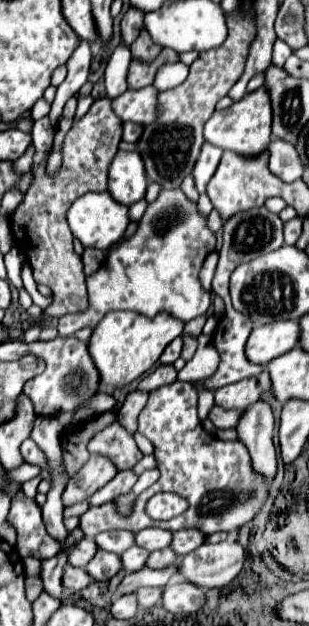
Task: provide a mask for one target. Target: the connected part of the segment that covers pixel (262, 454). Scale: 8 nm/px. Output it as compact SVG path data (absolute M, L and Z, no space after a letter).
M263 399L253 403L253 407L247 407L245 415L241 415L241 423L237 423L237 435L247 445L255 471L265 475L269 481L275 477L277 471L273 427L273 411L269 403Z

